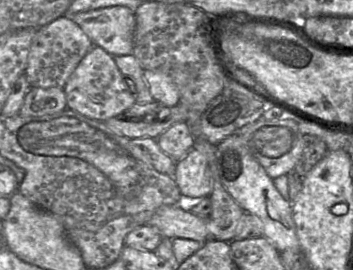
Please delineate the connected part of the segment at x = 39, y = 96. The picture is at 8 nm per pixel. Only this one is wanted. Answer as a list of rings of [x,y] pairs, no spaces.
[[[30,87],[19,114],[23,117],[39,117],[55,114],[66,108],[66,95],[63,88]]]

